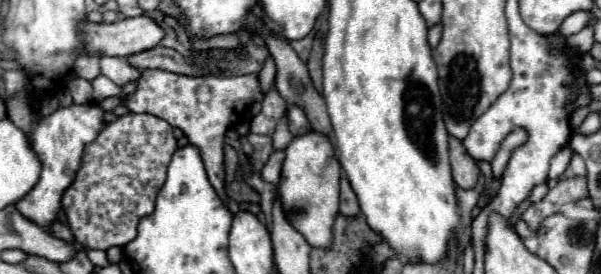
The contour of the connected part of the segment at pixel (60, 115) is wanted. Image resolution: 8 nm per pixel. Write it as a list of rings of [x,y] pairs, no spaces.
[[[96,103],[86,105],[70,105],[56,109],[52,115],[44,117],[32,135],[32,147],[42,159],[42,173],[36,187],[16,203],[16,209],[26,217],[32,219],[38,227],[50,231],[50,227],[58,221],[60,213],[60,199],[64,191],[72,185],[76,171],[80,169],[80,159],[84,155],[84,147],[96,139],[96,135],[104,129],[104,111]]]

